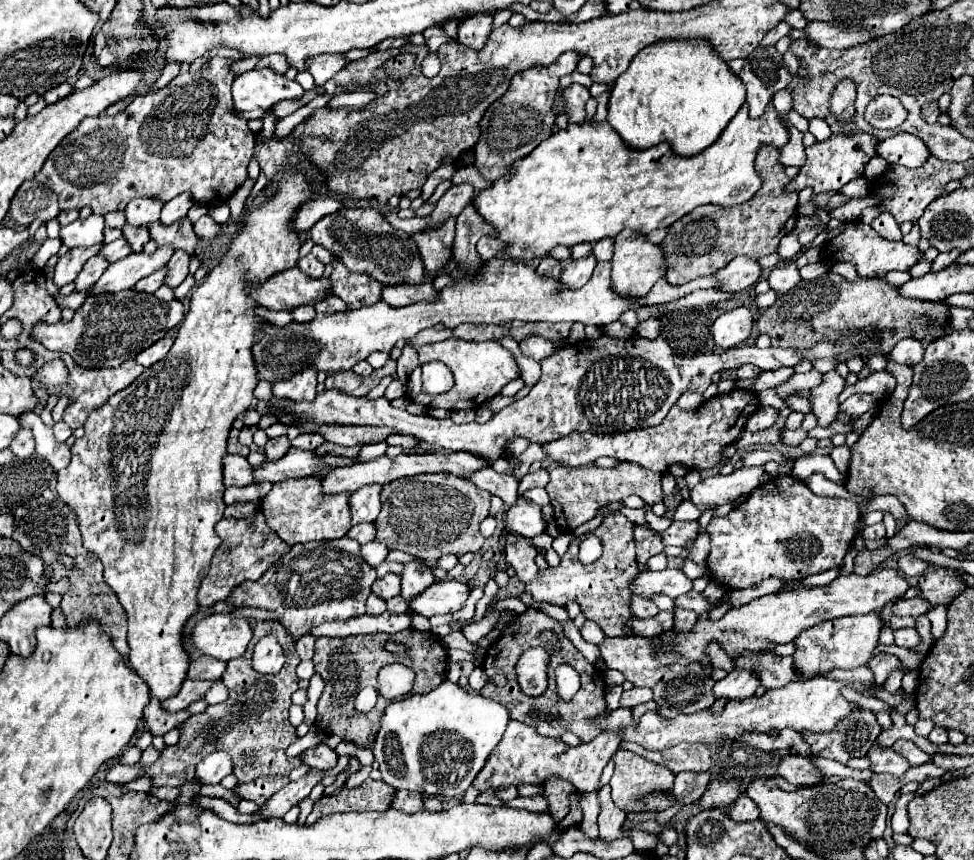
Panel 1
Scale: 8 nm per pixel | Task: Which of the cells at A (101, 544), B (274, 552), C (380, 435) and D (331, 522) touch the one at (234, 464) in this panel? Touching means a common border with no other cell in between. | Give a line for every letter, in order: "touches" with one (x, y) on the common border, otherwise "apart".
A: touches (222, 470)
B: apart
C: apart
D: apart

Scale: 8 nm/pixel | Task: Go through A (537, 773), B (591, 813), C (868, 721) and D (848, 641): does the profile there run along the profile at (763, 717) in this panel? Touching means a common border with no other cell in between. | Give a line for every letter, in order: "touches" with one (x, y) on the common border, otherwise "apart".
A: touches (616, 729)
B: apart
C: touches (832, 727)
D: touches (812, 677)

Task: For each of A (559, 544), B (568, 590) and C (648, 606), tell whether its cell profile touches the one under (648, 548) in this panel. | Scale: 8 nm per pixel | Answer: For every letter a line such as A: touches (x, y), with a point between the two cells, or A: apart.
A: apart
B: touches (635, 548)
C: apart

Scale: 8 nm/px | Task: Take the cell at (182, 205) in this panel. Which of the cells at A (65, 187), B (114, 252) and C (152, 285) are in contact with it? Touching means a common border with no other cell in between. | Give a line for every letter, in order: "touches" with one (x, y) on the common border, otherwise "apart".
A: touches (179, 194)
B: apart
C: apart

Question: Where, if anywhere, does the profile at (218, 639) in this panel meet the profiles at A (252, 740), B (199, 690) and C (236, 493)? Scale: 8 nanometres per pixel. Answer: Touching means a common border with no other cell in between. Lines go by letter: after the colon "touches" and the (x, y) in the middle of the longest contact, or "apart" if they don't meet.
A: touches (247, 644)
B: apart
C: apart

